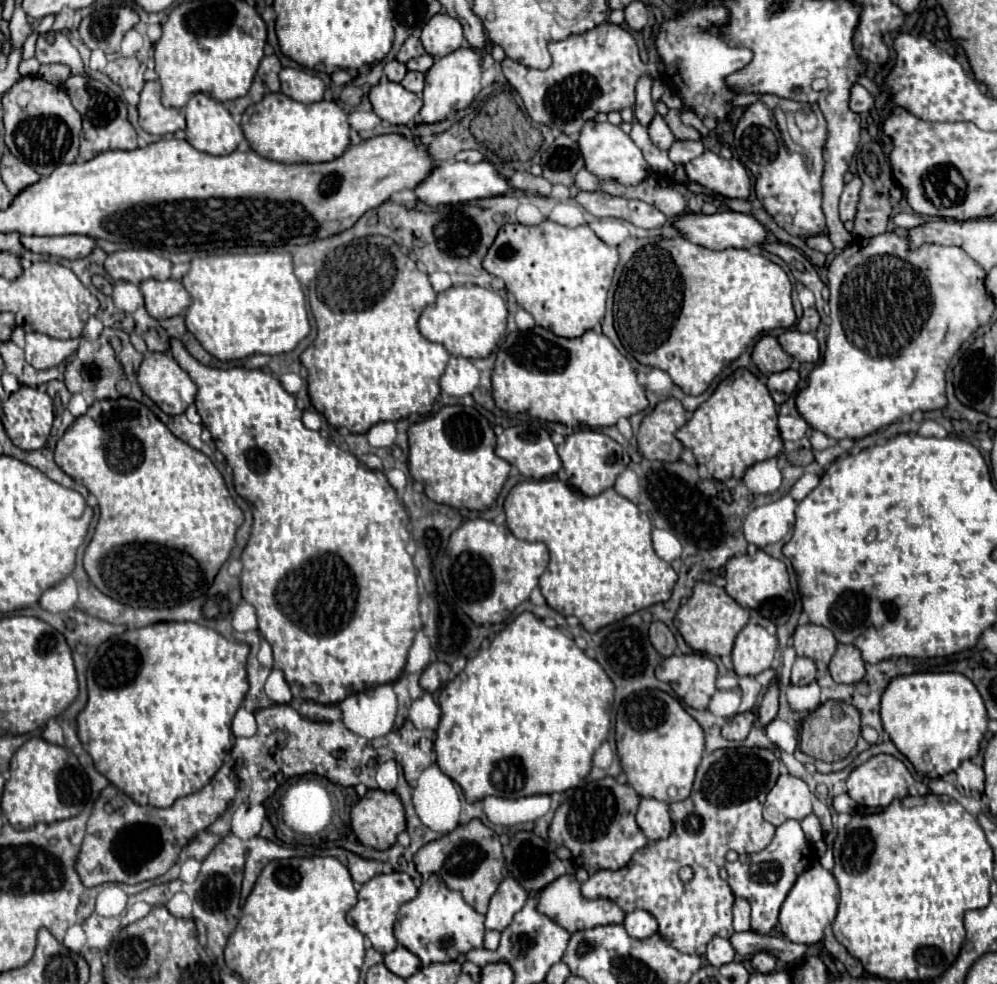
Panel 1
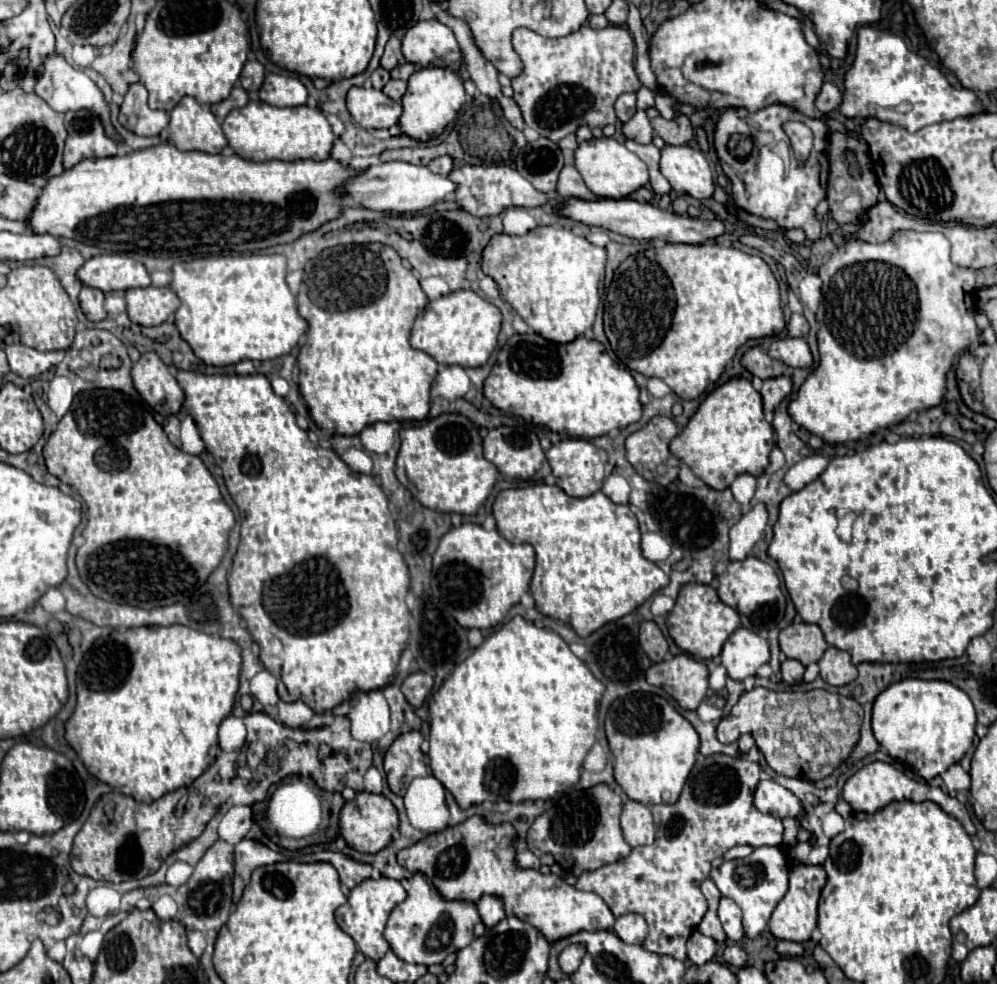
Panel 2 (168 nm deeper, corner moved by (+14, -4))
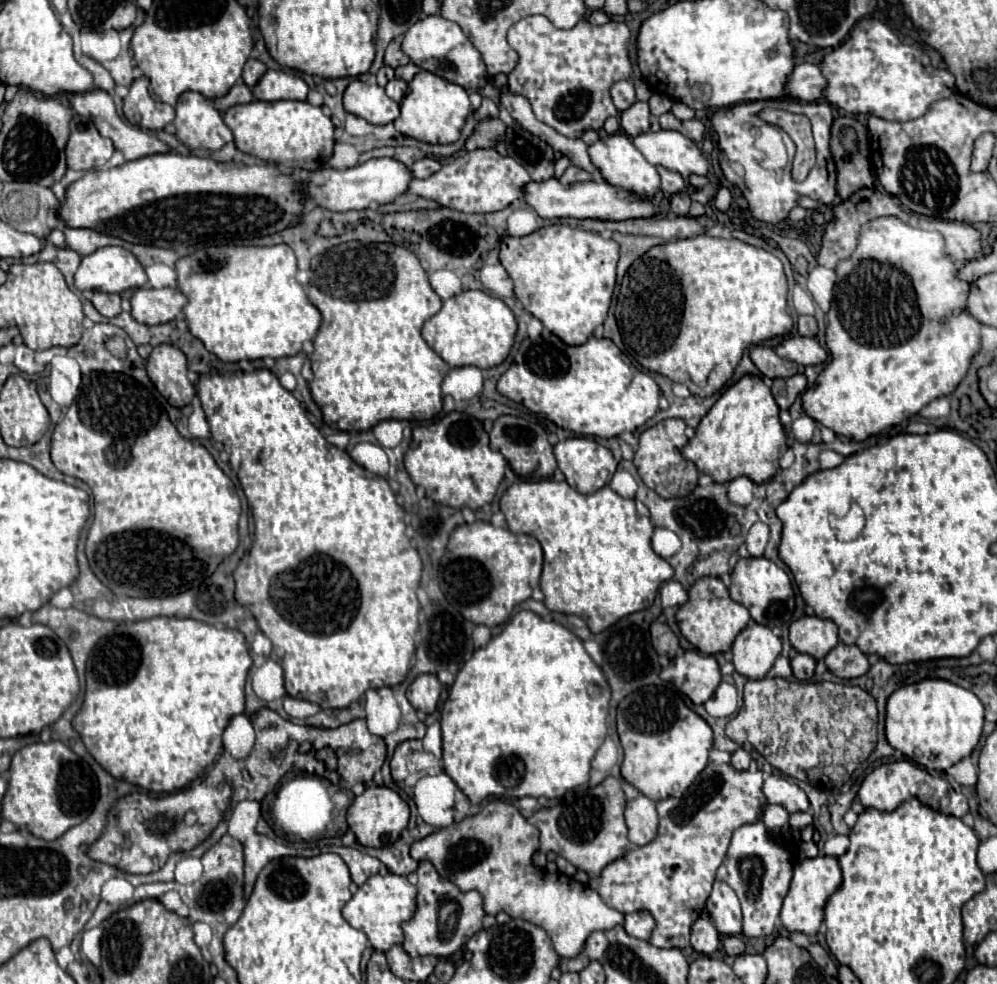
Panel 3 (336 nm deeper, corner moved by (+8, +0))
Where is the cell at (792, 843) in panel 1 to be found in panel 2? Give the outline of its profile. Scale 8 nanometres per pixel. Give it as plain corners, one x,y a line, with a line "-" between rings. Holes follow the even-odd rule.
761,846
753,854
739,860
727,860
719,868
711,870
711,878
725,898
731,898
743,910
743,930
747,938
757,938
769,922
777,902
787,892
789,858
781,846

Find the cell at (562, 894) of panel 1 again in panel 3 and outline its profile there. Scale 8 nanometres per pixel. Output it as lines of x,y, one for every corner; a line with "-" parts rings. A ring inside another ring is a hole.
493,800
479,814
467,816
461,822
451,824
449,828
441,828
423,840
417,840
411,846
411,856
415,860
433,862
439,876
451,880
463,892
479,890
485,900
483,904
485,914
495,916
499,912
507,912
511,918
521,918
531,924
539,924
551,936
553,948
561,958
575,958
583,950
583,944
587,936
591,936
591,932
611,930
613,926
623,924
625,916
615,908
609,908
595,890
579,884
575,878
569,878
565,874
559,874
559,878
545,878
545,870
537,868
533,870
531,856
535,854
537,846
539,846
539,830
531,826
513,804
507,804
503,800

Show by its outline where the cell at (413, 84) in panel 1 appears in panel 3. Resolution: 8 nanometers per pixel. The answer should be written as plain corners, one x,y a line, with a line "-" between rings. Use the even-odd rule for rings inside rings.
393,78
393,80
389,80
389,84
385,86
385,90
387,90
387,96
391,100
399,102
405,96
405,92
407,92
407,82
403,82
399,78

